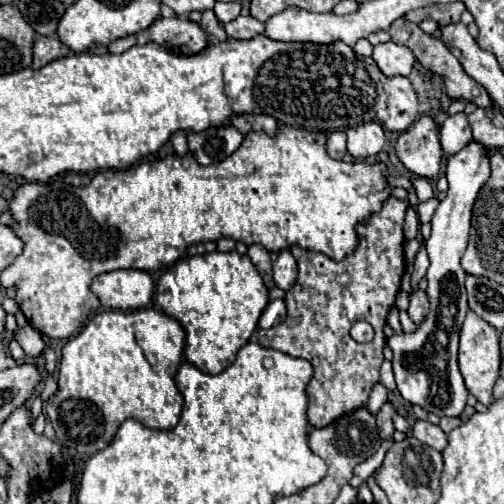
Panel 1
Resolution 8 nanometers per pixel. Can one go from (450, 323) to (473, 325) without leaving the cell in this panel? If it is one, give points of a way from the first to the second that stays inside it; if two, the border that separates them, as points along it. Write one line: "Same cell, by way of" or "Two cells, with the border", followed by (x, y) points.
Two cells, with the border (470, 310), (460, 330), (458, 348), (459, 369), (470, 395)

